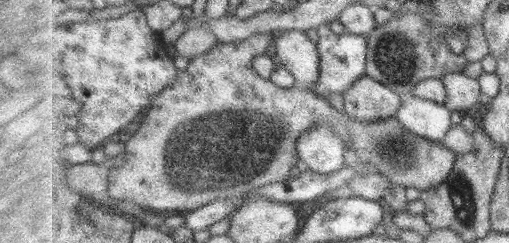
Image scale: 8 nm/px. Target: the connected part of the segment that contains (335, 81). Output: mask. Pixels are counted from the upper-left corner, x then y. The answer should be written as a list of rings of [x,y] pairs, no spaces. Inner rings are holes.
[[[330,23],[317,26],[316,35],[318,37],[316,48],[318,48],[321,58],[321,71],[319,74],[318,83],[312,86],[311,90],[314,94],[328,99],[331,94],[344,96],[344,92],[348,92],[348,88],[352,84],[356,84],[367,71],[367,52],[369,42],[366,36],[350,34],[343,32],[337,35],[332,32]]]

